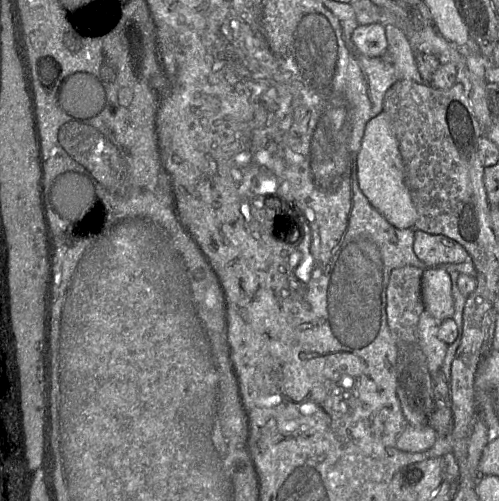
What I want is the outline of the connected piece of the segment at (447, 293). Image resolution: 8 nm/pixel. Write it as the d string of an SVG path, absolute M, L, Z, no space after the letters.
M442 268L424 270L421 280L422 298L425 312L438 322L451 319L454 303L449 273Z

